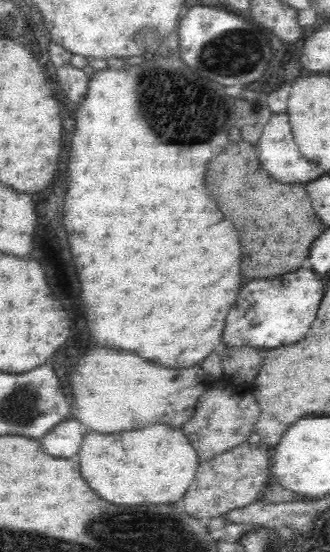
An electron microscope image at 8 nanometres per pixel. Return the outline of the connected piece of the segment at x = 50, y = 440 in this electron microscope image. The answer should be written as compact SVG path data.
M70 417L38 439L42 452L55 459L73 459L82 445L84 427L76 419Z

